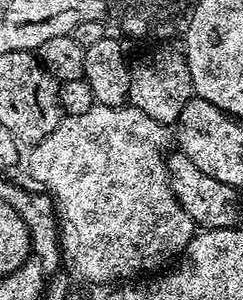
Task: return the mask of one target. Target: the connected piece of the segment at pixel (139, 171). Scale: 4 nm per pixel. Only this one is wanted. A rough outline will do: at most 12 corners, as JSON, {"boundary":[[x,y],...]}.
{"boundary":[[125,104],[27,151],[88,282],[183,255],[170,130]]}

